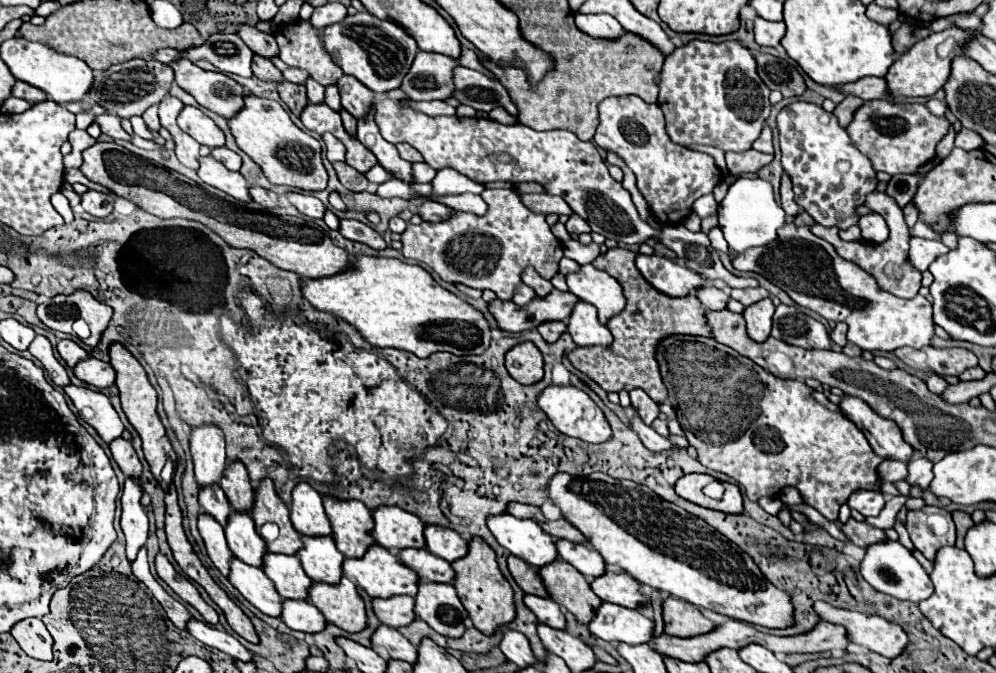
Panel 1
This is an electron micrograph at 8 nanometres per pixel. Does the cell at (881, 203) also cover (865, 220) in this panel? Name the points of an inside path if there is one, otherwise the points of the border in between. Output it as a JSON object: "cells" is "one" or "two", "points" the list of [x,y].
{"cells":"two","points":[[865,241],[883,243],[884,241],[887,241],[888,237],[890,236],[890,228],[887,219],[885,217],[882,217],[880,213],[873,212]]}

